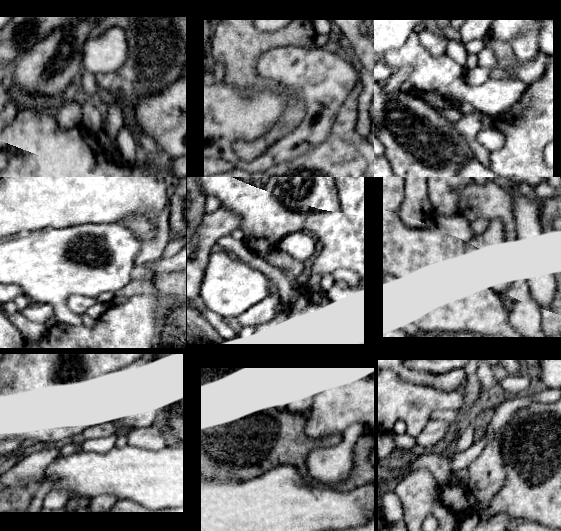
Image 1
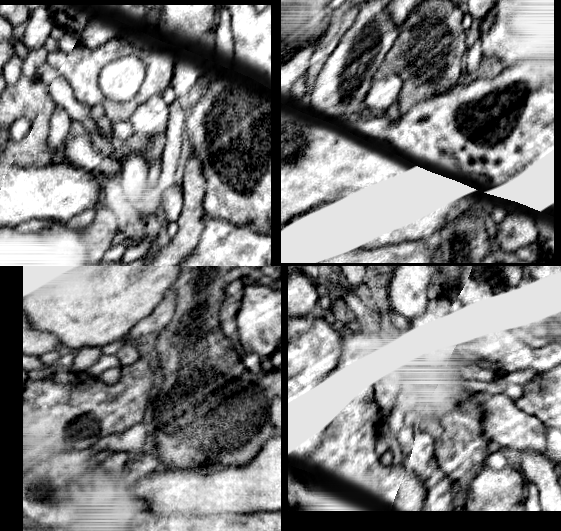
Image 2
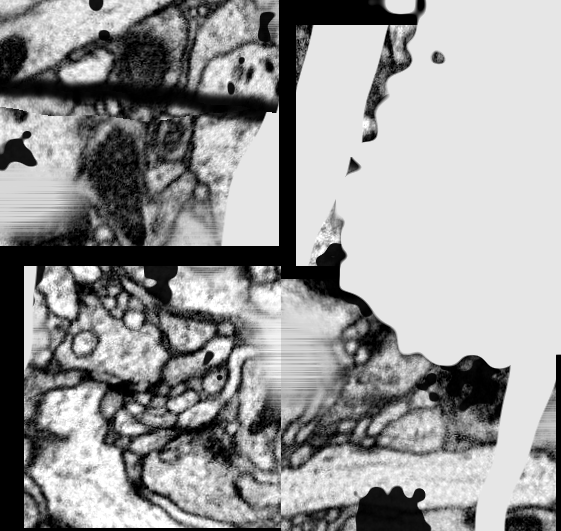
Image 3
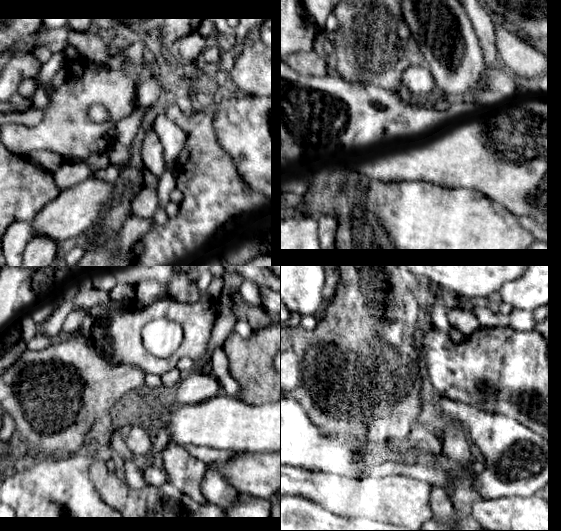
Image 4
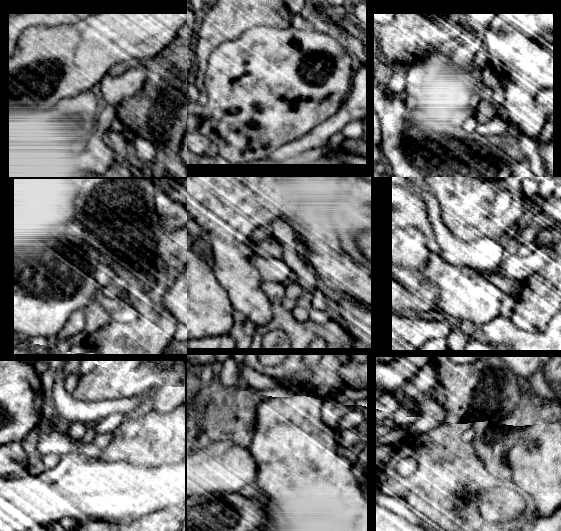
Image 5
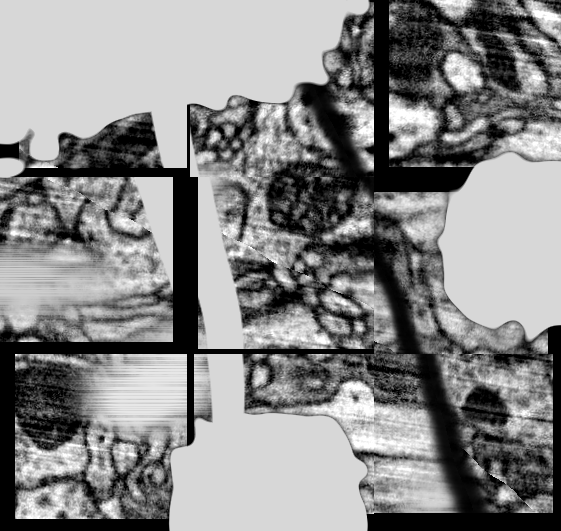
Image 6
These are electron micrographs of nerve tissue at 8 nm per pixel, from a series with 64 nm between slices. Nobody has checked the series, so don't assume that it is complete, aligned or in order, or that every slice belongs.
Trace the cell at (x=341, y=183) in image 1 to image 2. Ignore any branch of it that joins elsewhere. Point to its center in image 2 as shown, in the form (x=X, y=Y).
(x=409, y=499)

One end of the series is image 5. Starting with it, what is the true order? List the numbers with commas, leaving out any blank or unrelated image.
5, 3, 1, 6, 2, 4

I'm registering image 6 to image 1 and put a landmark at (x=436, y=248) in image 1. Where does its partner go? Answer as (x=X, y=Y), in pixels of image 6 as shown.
(x=115, y=260)

